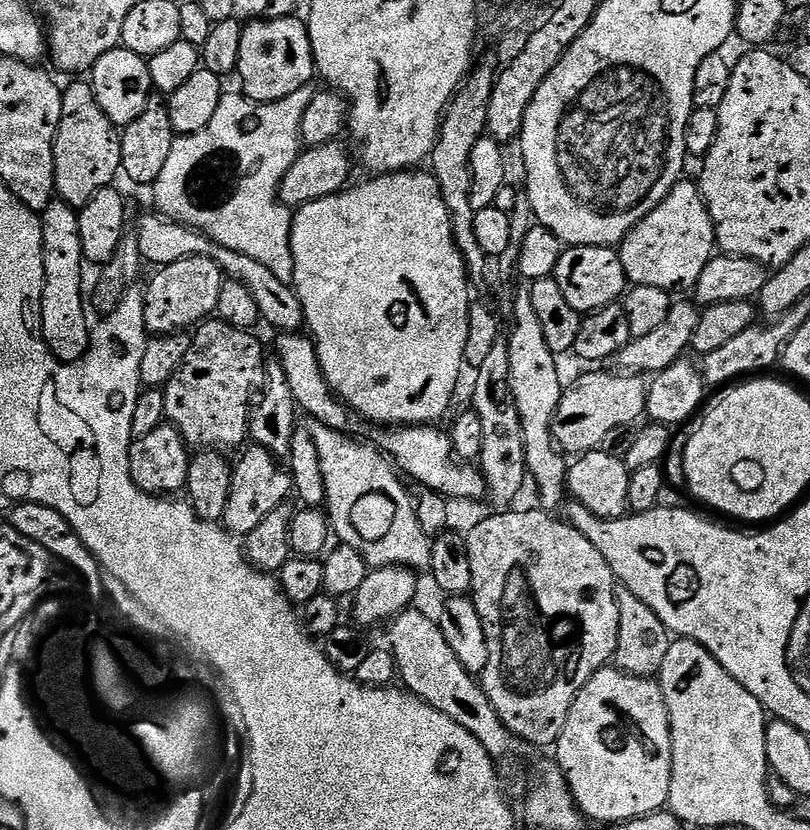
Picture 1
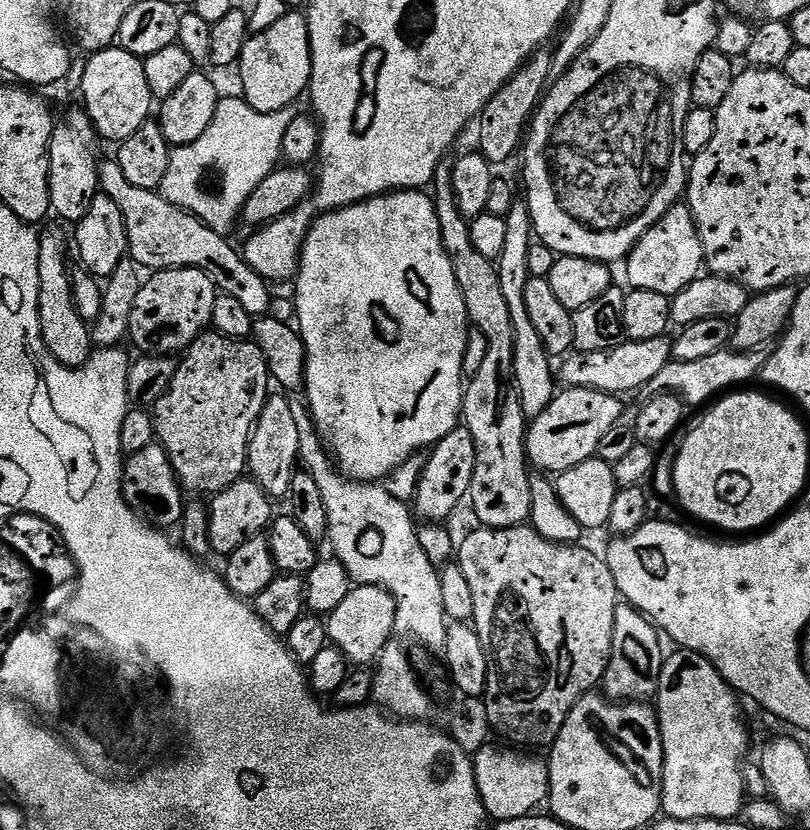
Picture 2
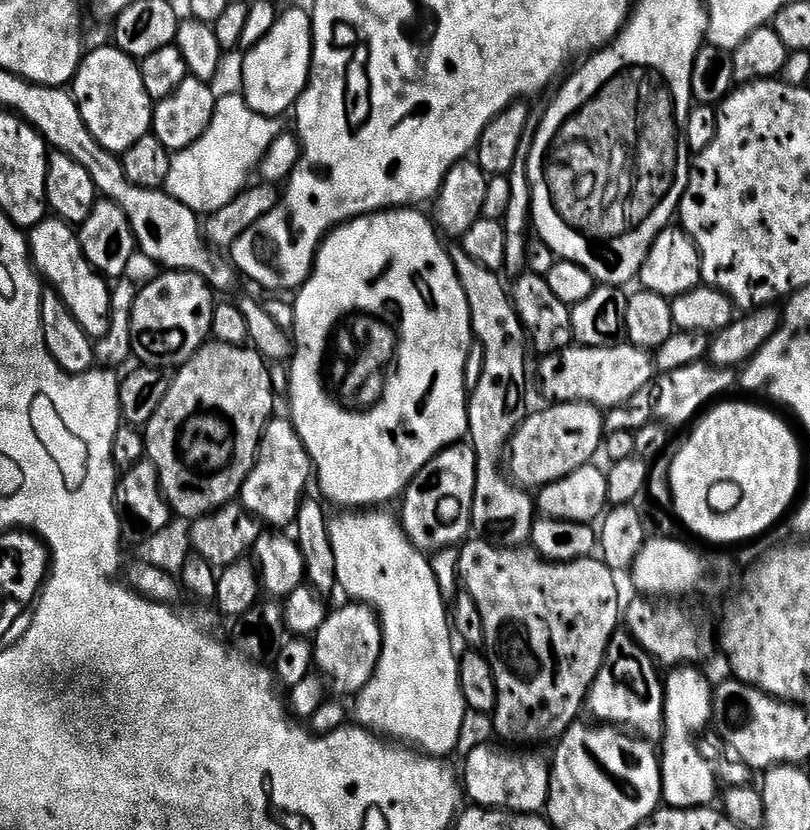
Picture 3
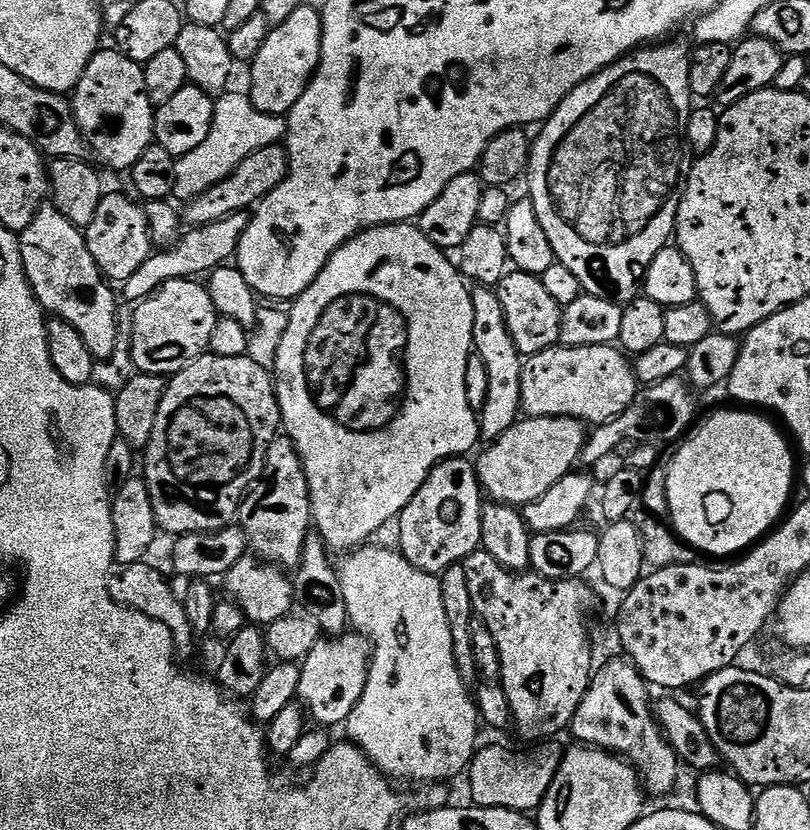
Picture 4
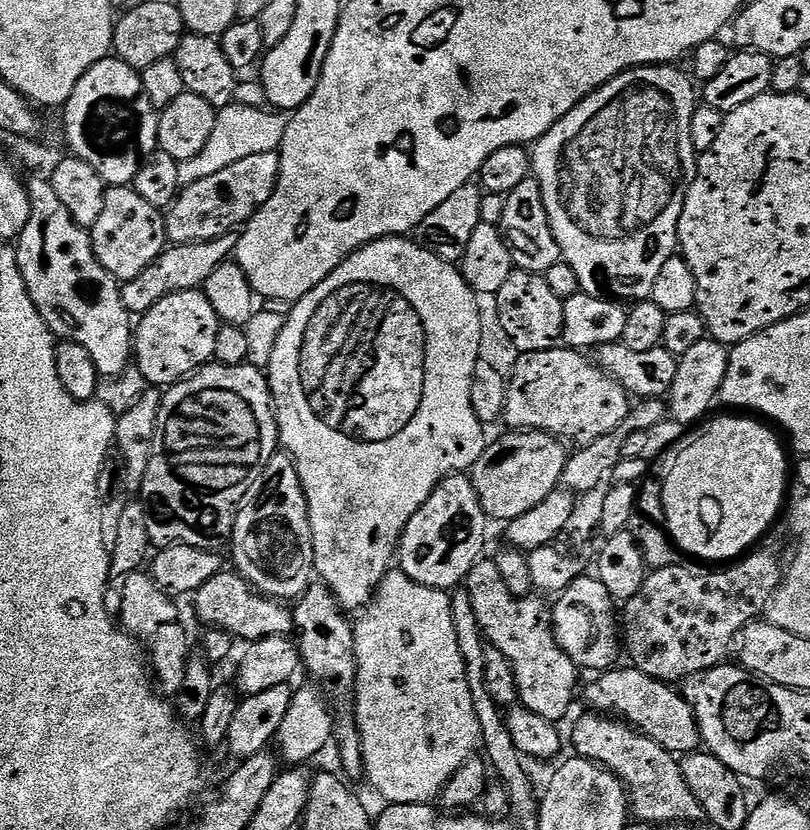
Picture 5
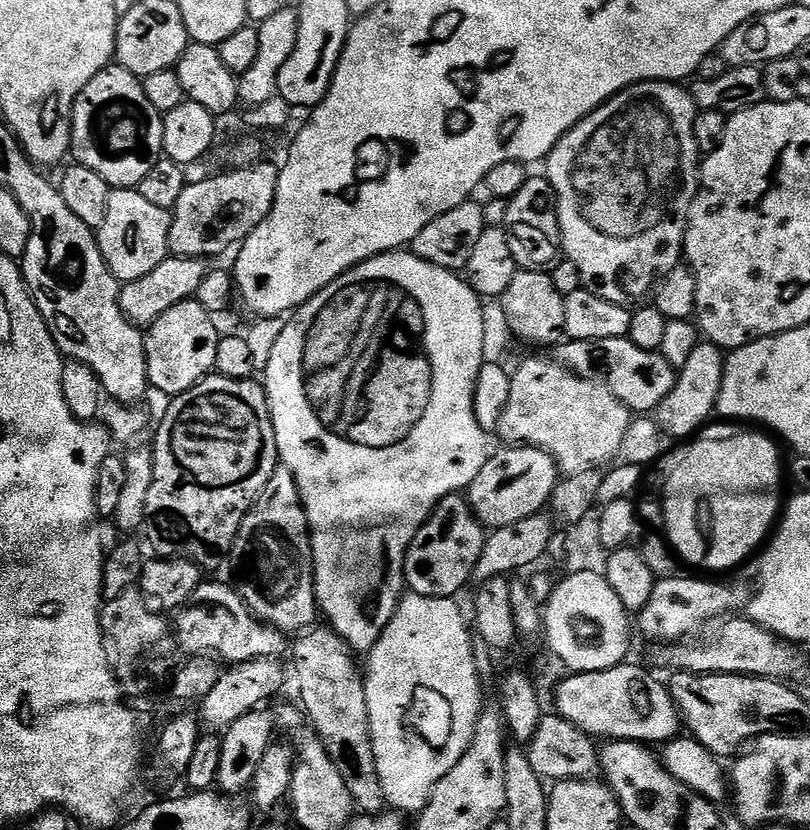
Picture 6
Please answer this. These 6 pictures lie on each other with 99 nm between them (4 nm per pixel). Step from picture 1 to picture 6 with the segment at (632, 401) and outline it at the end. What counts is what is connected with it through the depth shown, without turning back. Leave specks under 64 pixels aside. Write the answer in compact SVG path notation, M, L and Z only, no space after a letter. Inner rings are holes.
M500 446L488 457L478 478L466 490L466 499L481 524L489 529L508 527L549 507L552 490L558 481L556 461L540 448Z

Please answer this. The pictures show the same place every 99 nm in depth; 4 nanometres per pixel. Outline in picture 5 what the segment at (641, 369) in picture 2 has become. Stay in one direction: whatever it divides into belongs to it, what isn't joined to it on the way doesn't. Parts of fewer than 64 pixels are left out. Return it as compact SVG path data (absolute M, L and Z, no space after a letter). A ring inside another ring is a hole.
M567 346L521 355L512 376L510 372L503 423L512 430L537 428L537 433L564 442L573 440L576 446L619 429L630 411L630 394L613 376L584 356L587 355L583 351Z

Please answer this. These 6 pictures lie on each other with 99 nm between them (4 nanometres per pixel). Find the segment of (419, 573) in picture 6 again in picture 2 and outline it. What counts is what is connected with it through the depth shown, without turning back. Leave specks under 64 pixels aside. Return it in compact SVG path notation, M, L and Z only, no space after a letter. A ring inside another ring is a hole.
M457 426L450 434L446 434L446 438L442 438L434 445L430 455L432 455L432 457L429 458L428 465L425 466L424 473L421 474L420 481L416 484L416 508L414 504L414 512L421 521L444 522L447 521L447 516L450 515L463 500L465 503L466 497L471 493L472 479L474 478L474 458L476 457L474 438L468 428Z

